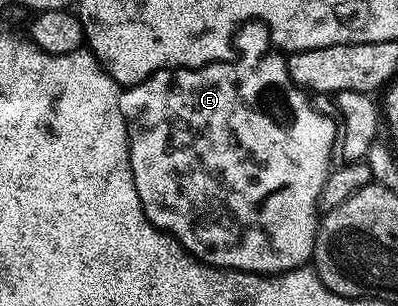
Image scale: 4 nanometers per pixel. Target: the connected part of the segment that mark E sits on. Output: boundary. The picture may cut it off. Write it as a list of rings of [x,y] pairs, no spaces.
[[[258,21],[245,22],[239,30],[236,31],[234,39],[235,57],[231,60],[223,62],[212,62],[208,66],[194,66],[191,68],[177,68],[175,70],[159,70],[158,73],[150,75],[144,82],[140,82],[137,86],[130,86],[120,91],[120,107],[126,112],[126,121],[128,124],[128,159],[130,160],[130,168],[134,176],[134,188],[138,192],[138,200],[142,200],[142,208],[146,212],[149,220],[159,228],[165,230],[167,234],[171,234],[181,244],[185,250],[197,258],[199,262],[205,262],[208,266],[218,266],[225,270],[248,270],[251,274],[283,274],[286,270],[298,270],[305,264],[312,262],[312,250],[316,246],[316,232],[318,229],[318,207],[321,205],[320,194],[324,191],[324,184],[328,179],[330,167],[333,165],[332,154],[334,158],[334,147],[338,142],[338,126],[331,117],[328,118],[320,110],[312,107],[312,102],[307,93],[301,90],[299,86],[294,84],[294,80],[288,71],[288,63],[285,55],[277,50],[272,44],[272,32],[264,23]]]

